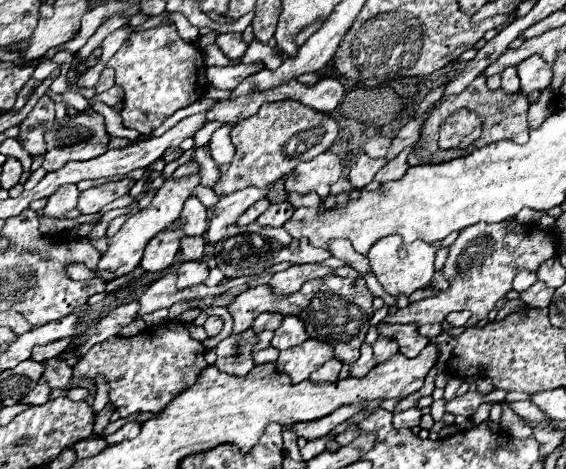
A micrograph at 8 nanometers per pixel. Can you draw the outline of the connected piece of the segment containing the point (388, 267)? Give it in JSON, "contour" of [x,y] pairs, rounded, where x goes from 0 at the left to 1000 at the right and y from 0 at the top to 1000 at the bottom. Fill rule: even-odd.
{"contour":[[[686,501],[686,505],[668,510],[647,544],[654,552],[657,582],[668,591],[678,620],[689,625],[693,633],[703,633],[707,625],[724,629],[742,612],[756,612],[763,603],[763,586],[767,586],[767,548],[770,548],[767,522],[739,510],[724,522],[724,539],[714,552],[707,552],[707,544],[703,544],[707,527],[710,527],[710,505],[707,501]]]}

